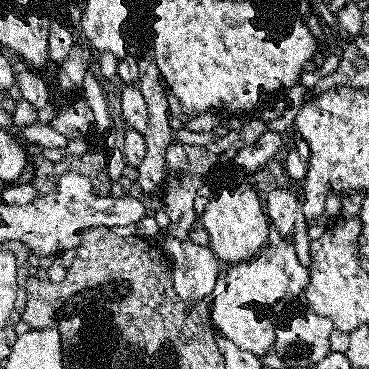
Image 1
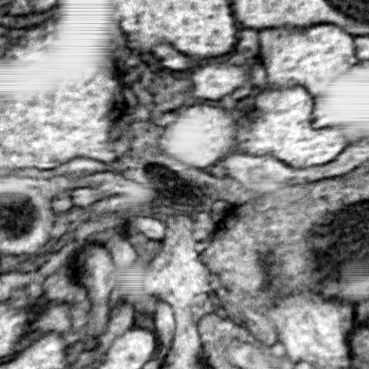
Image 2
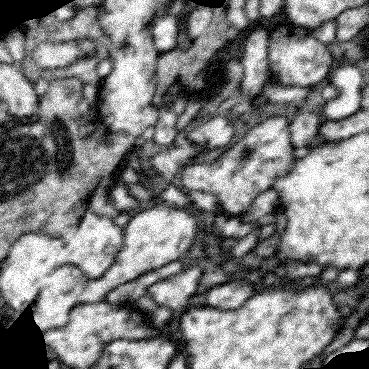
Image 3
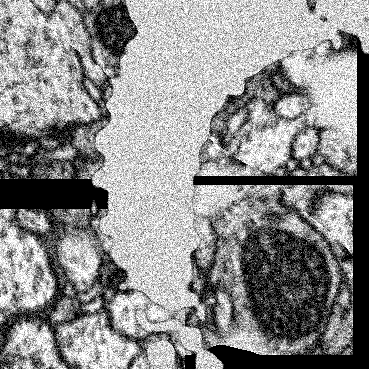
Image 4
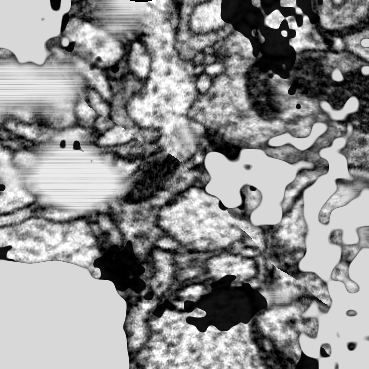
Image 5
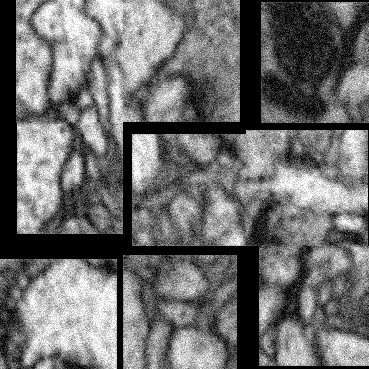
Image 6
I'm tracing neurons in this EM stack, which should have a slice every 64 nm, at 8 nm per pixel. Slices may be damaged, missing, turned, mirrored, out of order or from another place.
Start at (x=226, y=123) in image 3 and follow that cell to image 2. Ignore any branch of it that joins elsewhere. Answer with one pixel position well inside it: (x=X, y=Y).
(x=117, y=203)

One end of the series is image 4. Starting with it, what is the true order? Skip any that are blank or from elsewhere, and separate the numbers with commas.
4, 2, 5, 1, 6, 3

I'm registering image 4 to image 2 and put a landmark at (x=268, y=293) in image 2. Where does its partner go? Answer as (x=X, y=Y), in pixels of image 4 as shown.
(x=319, y=208)

